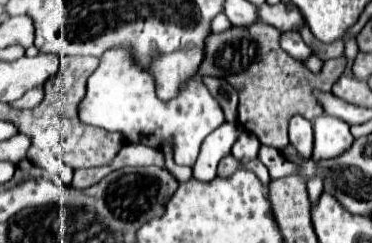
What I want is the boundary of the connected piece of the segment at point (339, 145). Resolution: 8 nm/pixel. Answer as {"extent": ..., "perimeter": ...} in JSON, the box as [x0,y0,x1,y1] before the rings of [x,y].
{"extent":[312,116,354,162],"perimeter":[[[318,116],[314,120],[314,147],[312,158],[314,162],[338,158],[352,146],[354,138],[350,134],[350,126],[334,116]]]}

